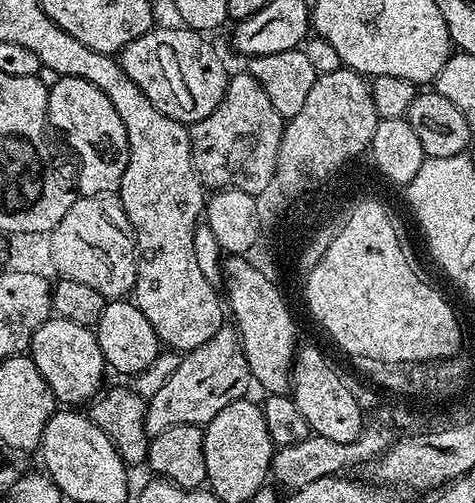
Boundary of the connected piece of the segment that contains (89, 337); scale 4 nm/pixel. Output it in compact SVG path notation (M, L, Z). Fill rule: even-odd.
M50 316L33 332L27 355L35 363L39 375L51 387L54 397L65 407L81 407L93 400L103 388L107 366L99 351L97 334L88 325L71 323L71 319ZM82 404L82 405L81 405Z

